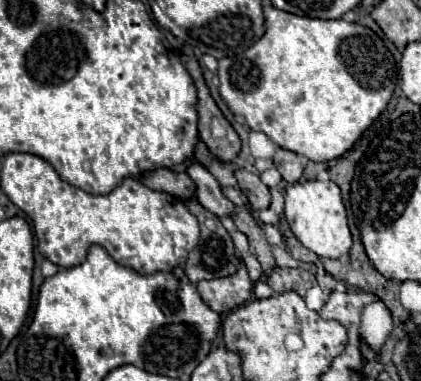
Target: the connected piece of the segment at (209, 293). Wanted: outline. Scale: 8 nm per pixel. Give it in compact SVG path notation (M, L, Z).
M242 266L234 276L202 280L196 284L204 302L218 314L226 314L250 300L252 280L248 278L246 268Z

